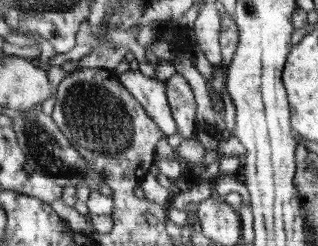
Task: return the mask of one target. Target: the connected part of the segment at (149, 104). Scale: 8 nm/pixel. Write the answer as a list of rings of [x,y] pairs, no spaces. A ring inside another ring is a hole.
[[[128,70],[118,74],[125,87],[136,96],[138,103],[149,113],[153,123],[168,133],[174,140],[178,139],[177,126],[168,107],[167,96],[162,93],[164,85],[155,78],[146,77],[140,70]]]

